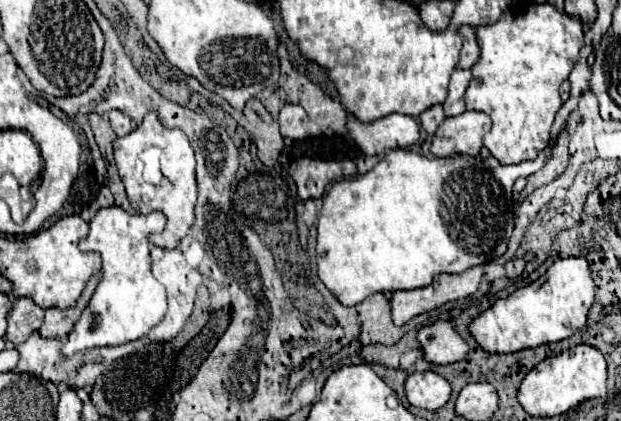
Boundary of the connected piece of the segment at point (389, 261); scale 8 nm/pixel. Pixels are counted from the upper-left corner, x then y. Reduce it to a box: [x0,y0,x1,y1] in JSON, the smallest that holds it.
[317,56,591,306]

